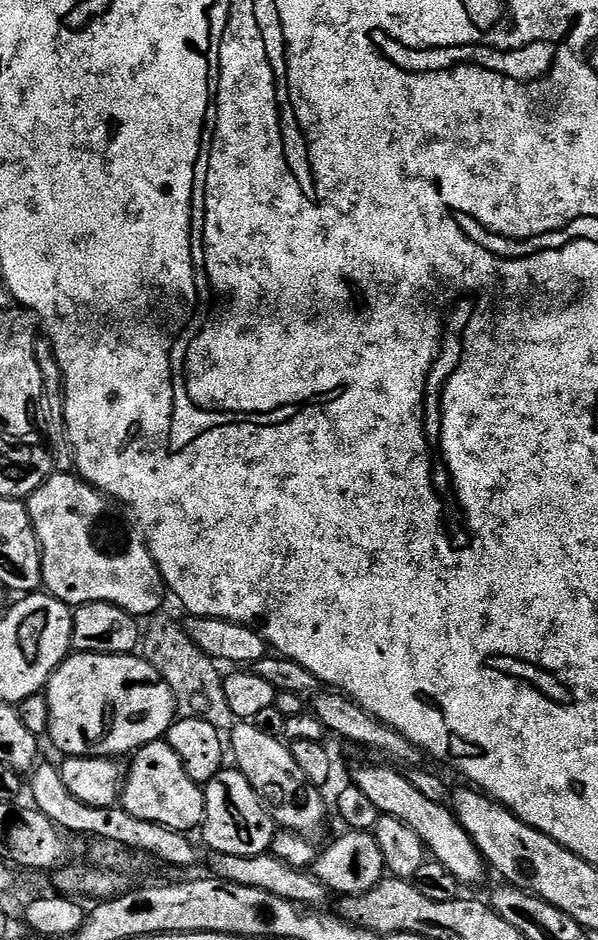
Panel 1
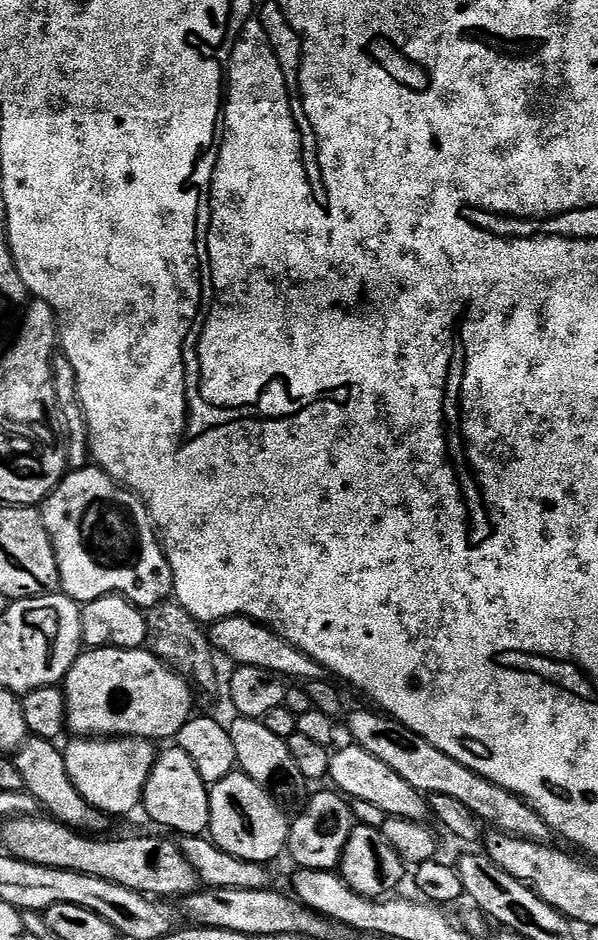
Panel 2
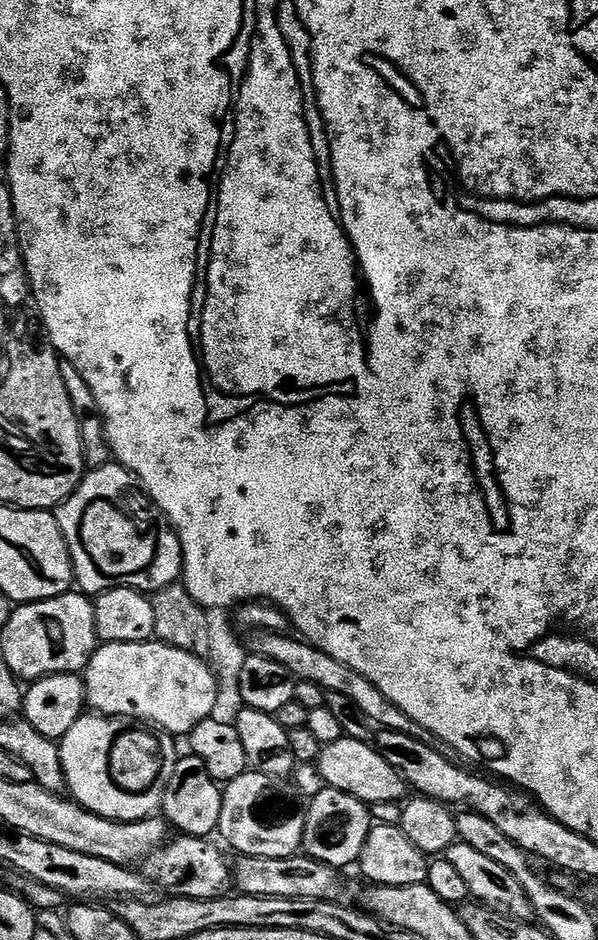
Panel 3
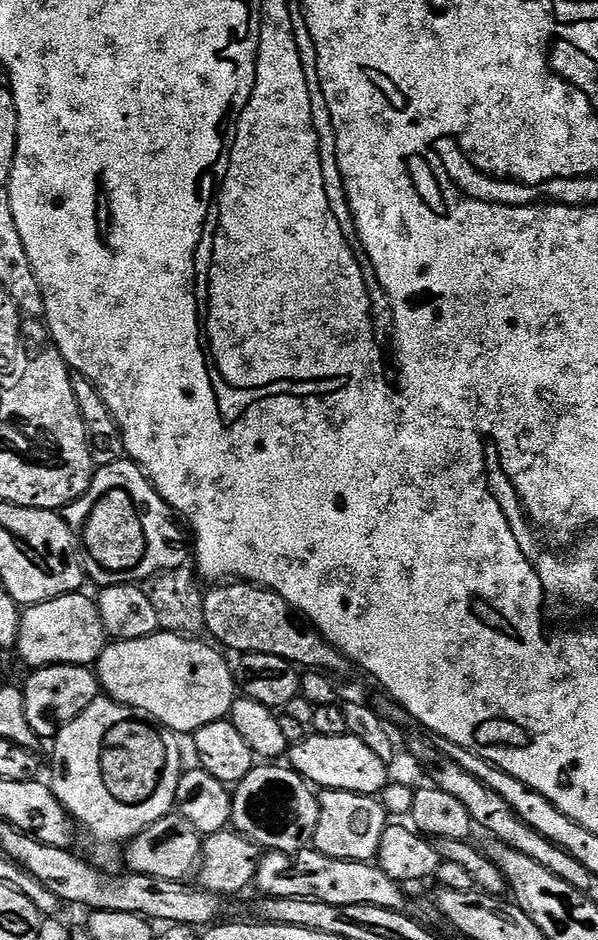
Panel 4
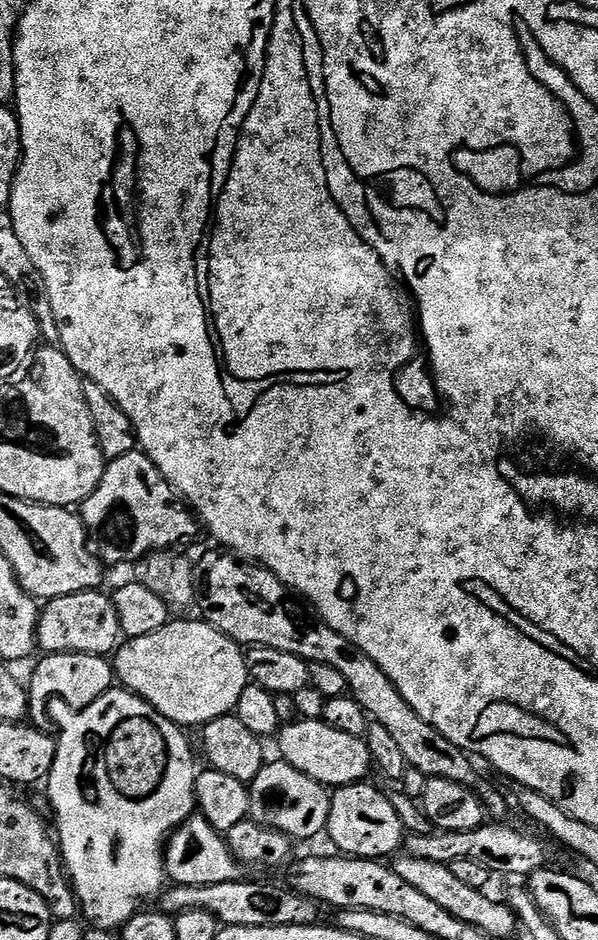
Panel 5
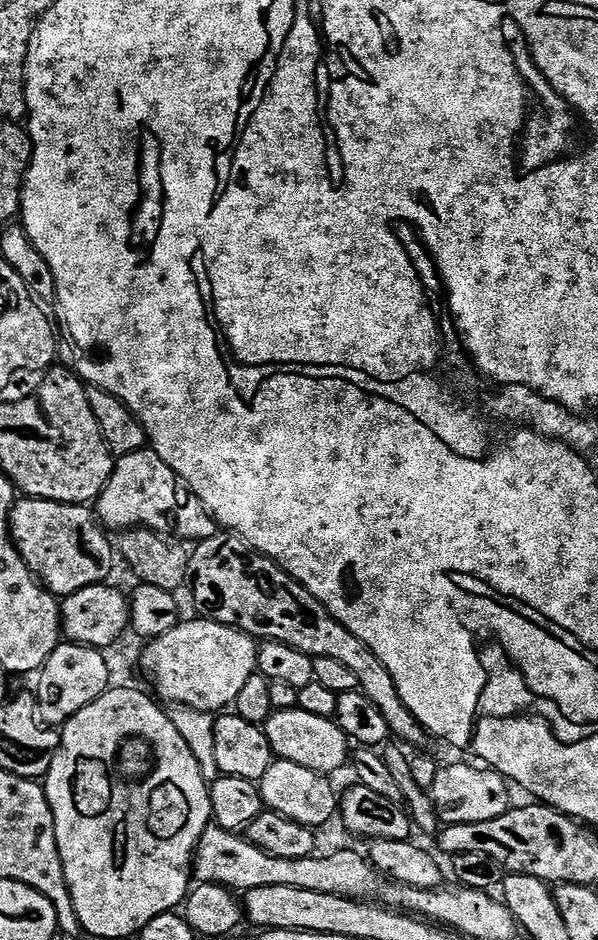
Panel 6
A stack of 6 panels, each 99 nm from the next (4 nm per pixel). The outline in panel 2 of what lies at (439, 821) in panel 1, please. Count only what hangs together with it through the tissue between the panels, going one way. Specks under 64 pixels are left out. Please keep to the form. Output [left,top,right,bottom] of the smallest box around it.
[328,746,430,821]

